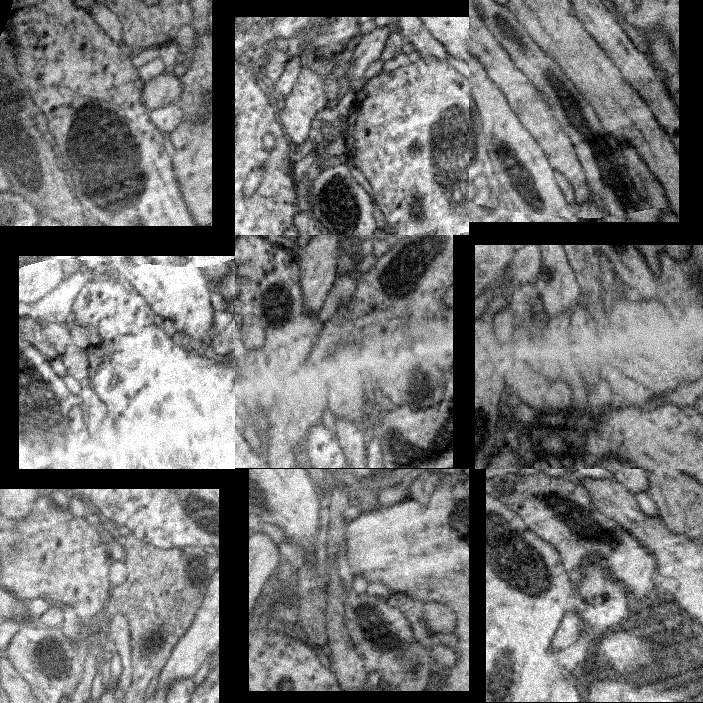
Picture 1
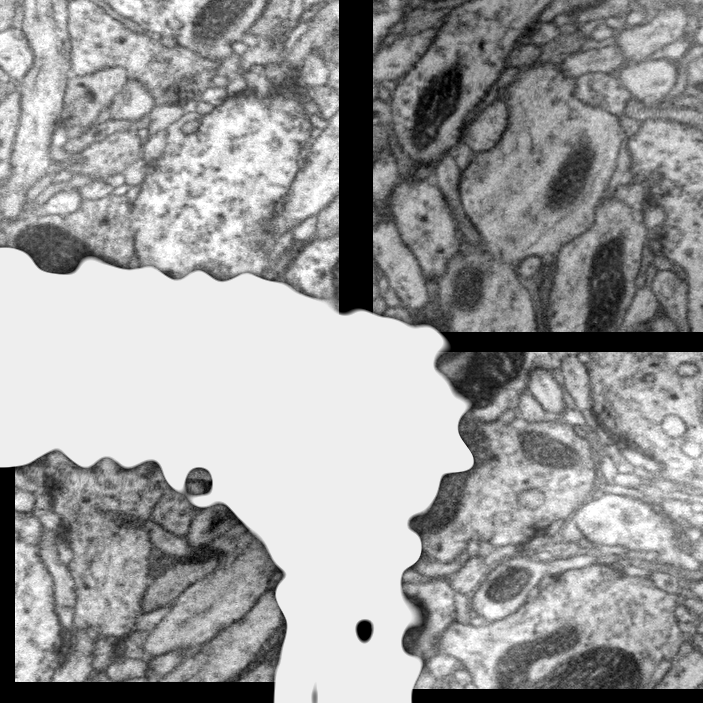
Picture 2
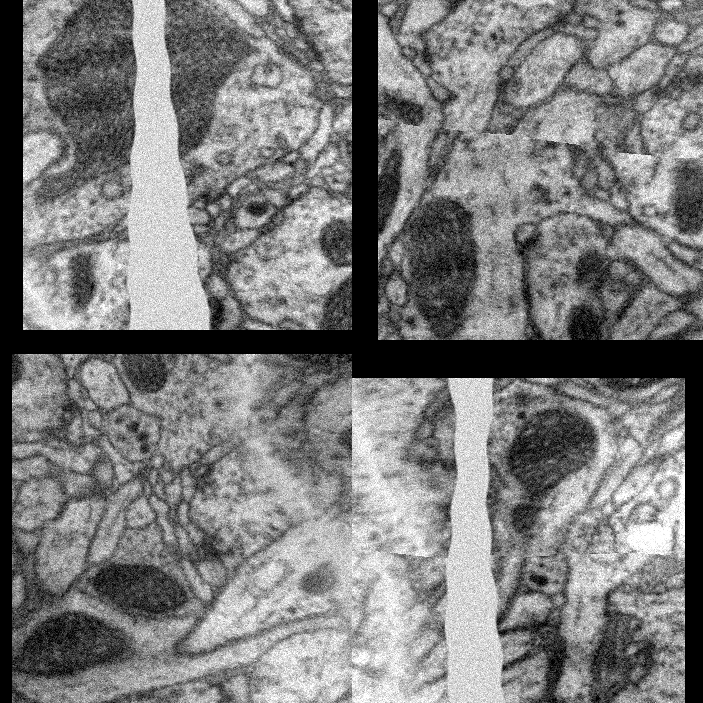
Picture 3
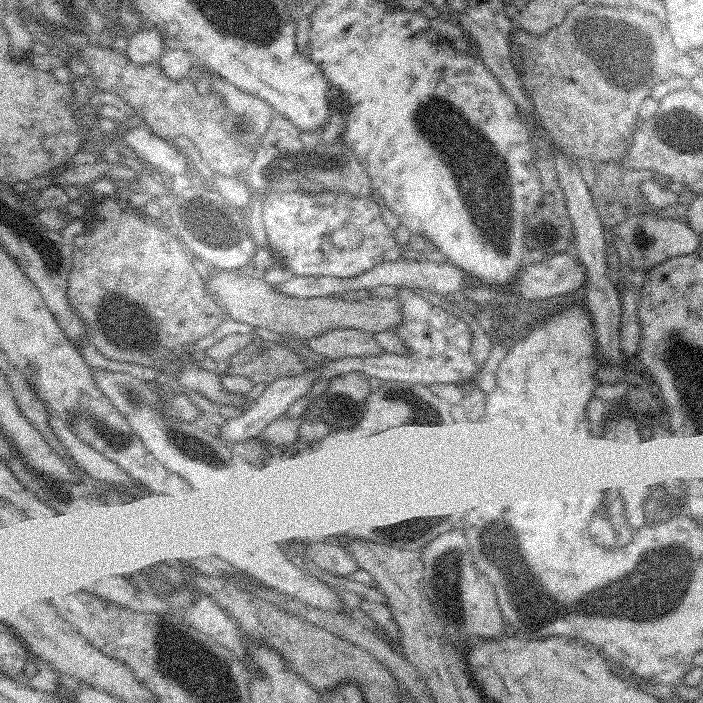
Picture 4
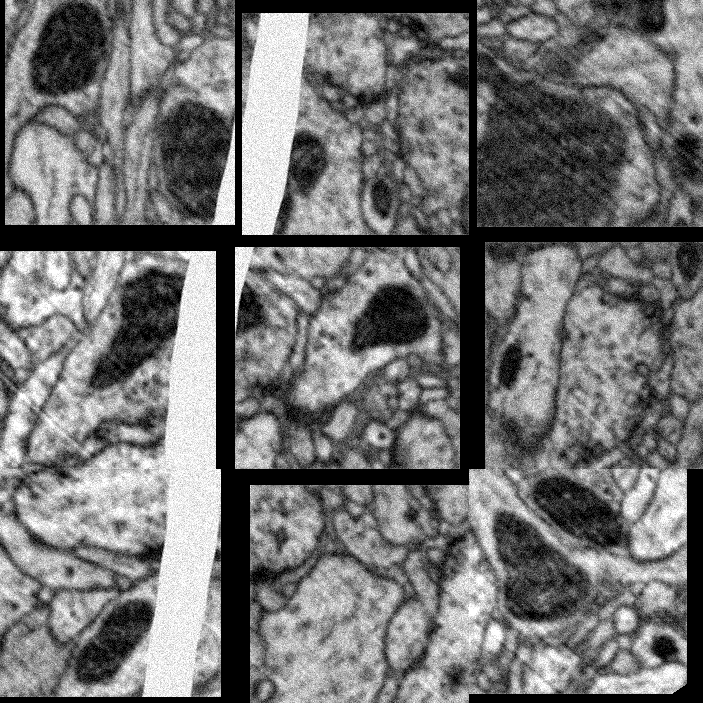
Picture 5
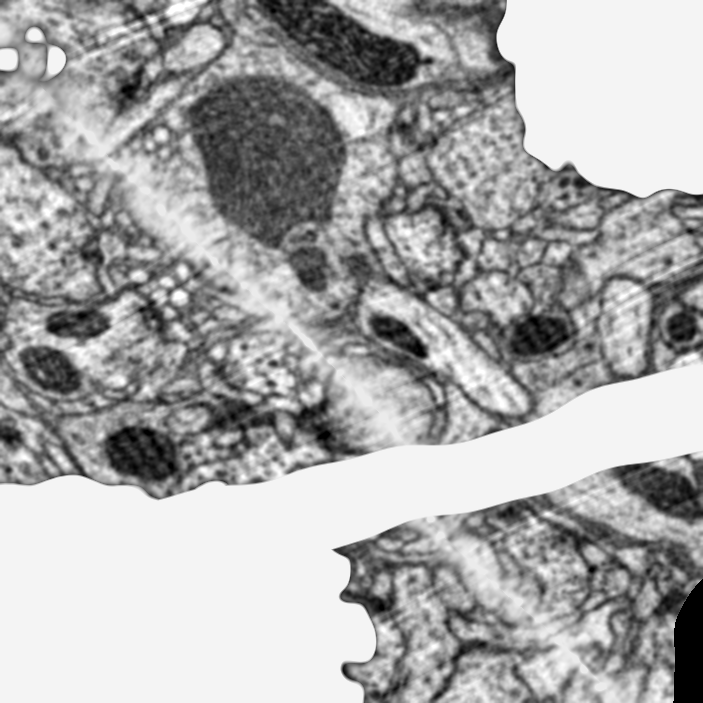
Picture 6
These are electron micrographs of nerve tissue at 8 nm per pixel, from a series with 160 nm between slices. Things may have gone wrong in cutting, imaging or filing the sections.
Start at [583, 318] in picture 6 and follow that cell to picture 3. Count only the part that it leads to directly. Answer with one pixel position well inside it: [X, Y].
[109, 530]

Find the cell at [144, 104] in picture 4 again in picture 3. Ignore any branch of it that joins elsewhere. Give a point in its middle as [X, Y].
[122, 71]

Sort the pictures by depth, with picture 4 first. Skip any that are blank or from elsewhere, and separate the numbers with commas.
4, 1, 2, 5, 3, 6

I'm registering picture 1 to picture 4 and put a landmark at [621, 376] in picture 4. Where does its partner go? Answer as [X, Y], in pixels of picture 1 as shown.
[335, 622]

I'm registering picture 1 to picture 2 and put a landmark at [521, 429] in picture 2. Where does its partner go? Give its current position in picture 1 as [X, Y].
[172, 133]

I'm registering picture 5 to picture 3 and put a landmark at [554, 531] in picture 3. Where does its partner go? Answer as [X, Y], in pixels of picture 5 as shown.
[85, 356]

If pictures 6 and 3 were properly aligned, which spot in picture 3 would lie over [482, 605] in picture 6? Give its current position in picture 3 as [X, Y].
[568, 79]

